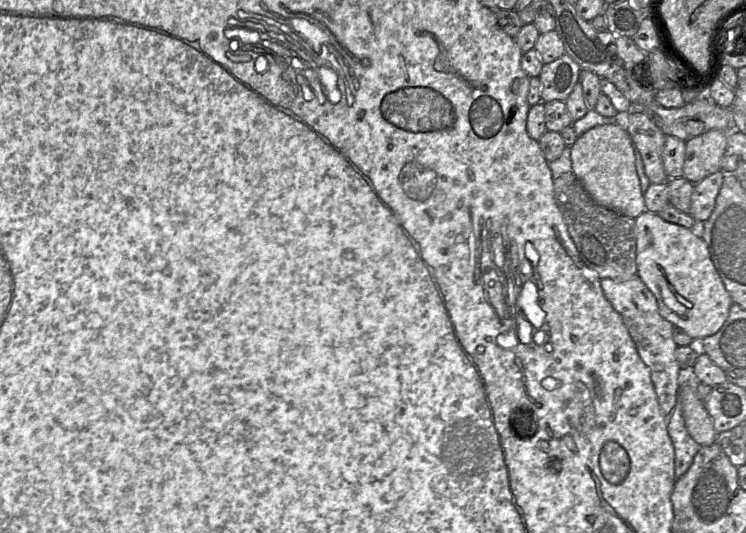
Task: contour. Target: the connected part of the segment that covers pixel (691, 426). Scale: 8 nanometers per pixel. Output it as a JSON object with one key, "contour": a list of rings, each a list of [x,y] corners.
{"contour":[[[682,369],[681,377],[678,395],[687,431],[699,446],[711,445],[717,433],[704,402],[696,394],[696,381]]]}

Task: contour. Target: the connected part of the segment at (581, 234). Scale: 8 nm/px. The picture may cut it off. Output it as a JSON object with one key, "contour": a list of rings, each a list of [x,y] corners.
{"contour":[[[573,172],[564,173],[554,180],[554,197],[578,255],[589,269],[595,271],[600,279],[625,281],[638,277],[634,218],[598,205]]]}

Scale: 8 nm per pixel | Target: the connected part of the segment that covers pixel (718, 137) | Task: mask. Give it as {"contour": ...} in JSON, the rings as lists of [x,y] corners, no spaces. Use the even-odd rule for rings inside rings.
{"contour":[[[710,130],[686,142],[683,177],[697,184],[721,170],[730,131]]]}

